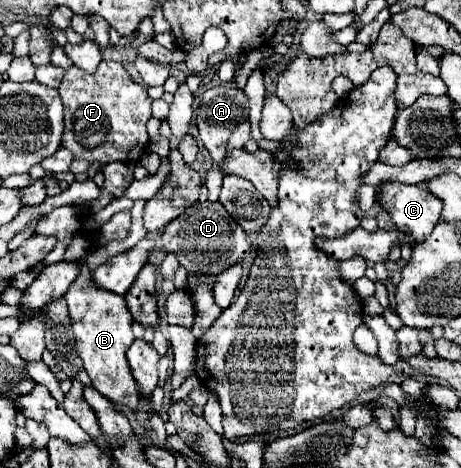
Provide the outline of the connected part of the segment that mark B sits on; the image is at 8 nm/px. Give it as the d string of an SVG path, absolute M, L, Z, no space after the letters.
M81 266L79 278L75 278L75 282L65 292L65 300L69 306L71 326L77 340L77 354L83 360L83 366L93 386L111 402L137 410L139 392L137 392L135 378L131 376L131 368L127 366L127 356L125 356L127 348L135 340L131 332L133 318L127 312L125 298L119 294L111 294L107 290L95 288L95 284L91 282L89 268Z

